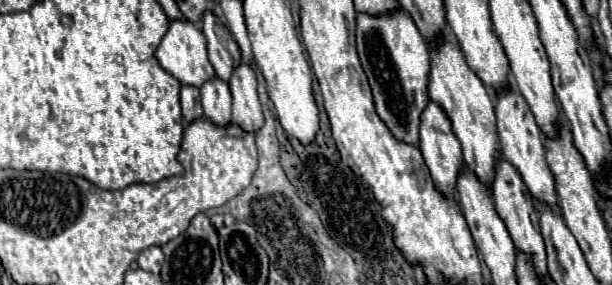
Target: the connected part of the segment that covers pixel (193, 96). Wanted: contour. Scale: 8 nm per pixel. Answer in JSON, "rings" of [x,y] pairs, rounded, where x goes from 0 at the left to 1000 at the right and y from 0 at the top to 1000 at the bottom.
{"rings":[[[296,302],[296,379],[299,379],[302,435],[312,435],[315,421],[332,414],[332,379],[328,379],[325,309],[315,309],[315,302]]]}

